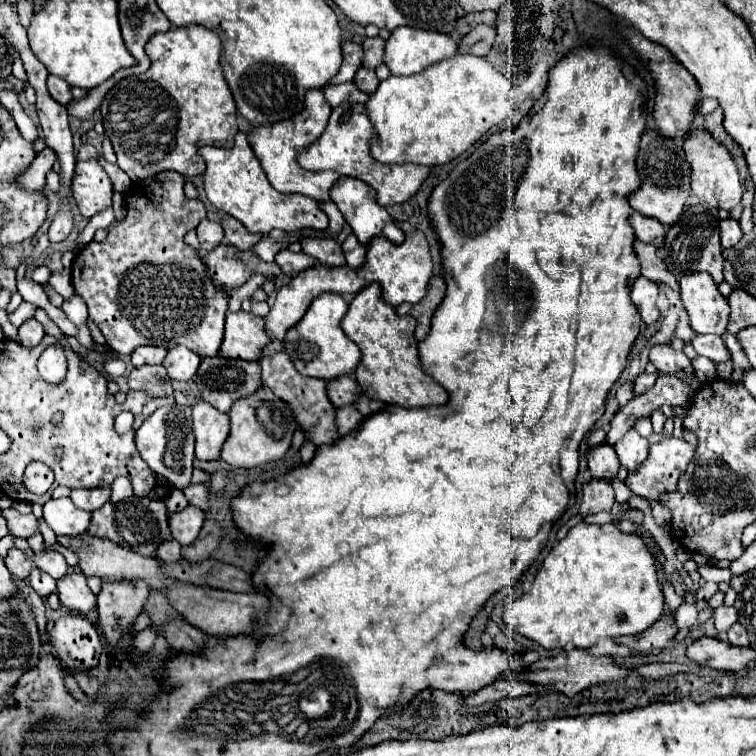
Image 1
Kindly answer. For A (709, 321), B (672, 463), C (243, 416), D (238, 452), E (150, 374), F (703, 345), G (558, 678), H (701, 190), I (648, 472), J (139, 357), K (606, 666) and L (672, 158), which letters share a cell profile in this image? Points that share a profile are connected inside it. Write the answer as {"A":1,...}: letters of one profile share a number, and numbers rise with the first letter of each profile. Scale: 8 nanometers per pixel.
{"A":1,"B":2,"C":3,"D":3,"E":4,"F":5,"G":6,"H":7,"I":2,"J":8,"K":6,"L":9}

